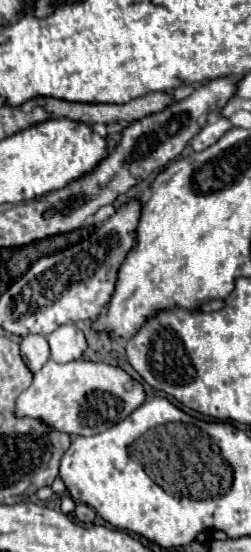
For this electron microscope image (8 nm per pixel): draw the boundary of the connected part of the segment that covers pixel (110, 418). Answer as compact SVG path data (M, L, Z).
M48 360L44 368L34 374L30 388L20 394L16 414L40 418L60 432L94 436L130 416L144 400L146 392L142 384L118 366L90 360L72 360L66 364Z

